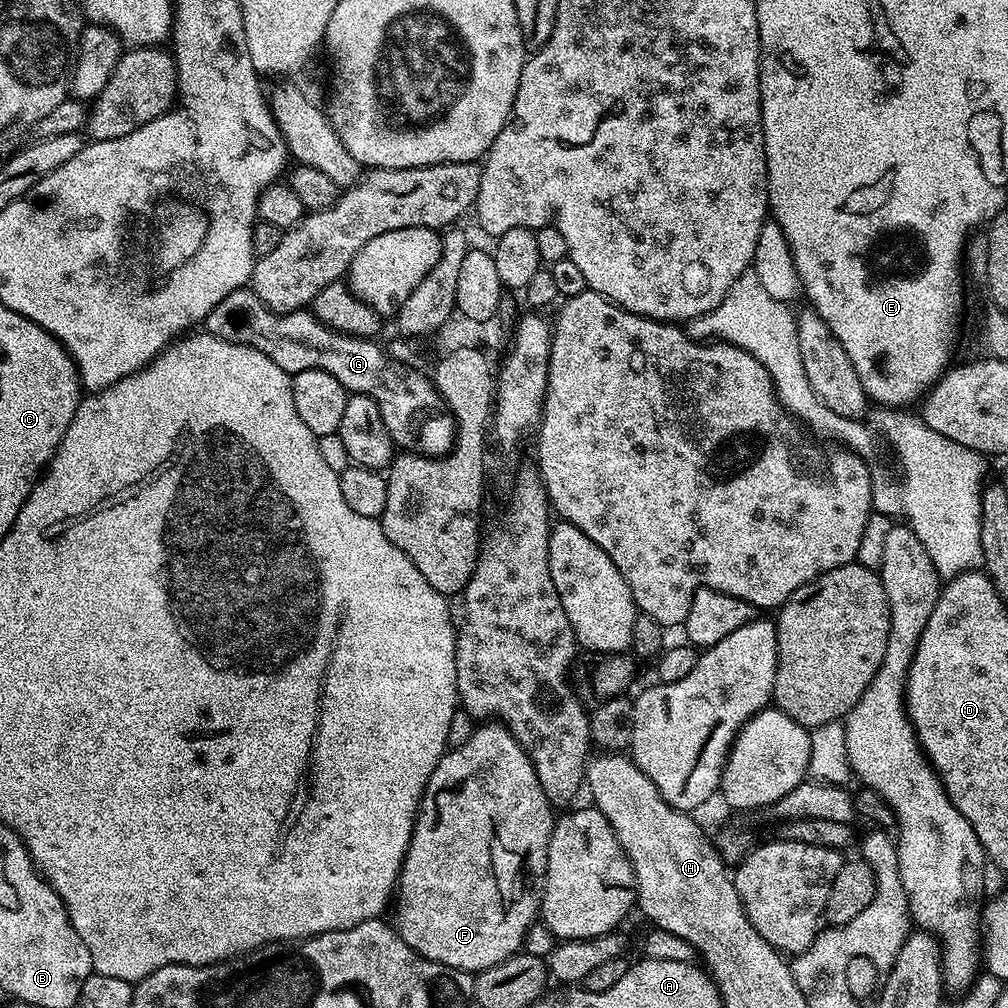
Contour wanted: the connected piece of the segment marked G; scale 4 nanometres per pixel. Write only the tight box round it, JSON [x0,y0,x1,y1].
[203,286,390,394]

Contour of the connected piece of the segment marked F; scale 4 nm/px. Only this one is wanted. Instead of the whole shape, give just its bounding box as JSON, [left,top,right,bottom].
[394,722,554,972]

